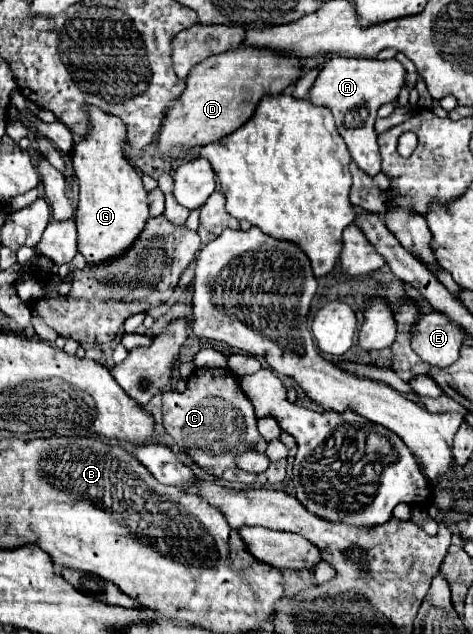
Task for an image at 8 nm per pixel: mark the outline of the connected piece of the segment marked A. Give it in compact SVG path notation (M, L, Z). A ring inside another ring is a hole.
M332 56L324 62L316 82L310 88L310 102L316 106L330 108L338 134L344 138L354 162L370 176L380 172L380 152L374 132L376 112L386 102L396 102L406 72L398 60L376 60L376 58L346 58Z

